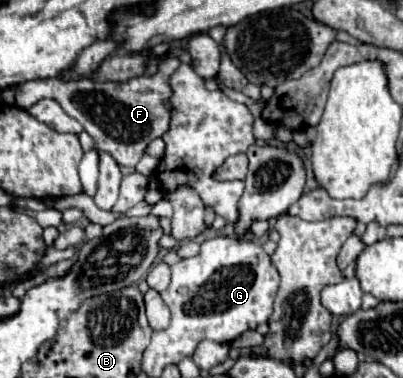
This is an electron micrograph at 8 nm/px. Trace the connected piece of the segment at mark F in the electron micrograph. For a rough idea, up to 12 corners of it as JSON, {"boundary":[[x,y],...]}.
{"boundary":[[168,77],[126,83],[34,79],[18,107],[40,99],[92,135],[96,149],[134,167],[168,131]]}

